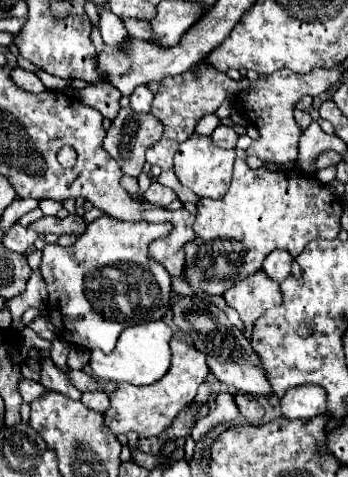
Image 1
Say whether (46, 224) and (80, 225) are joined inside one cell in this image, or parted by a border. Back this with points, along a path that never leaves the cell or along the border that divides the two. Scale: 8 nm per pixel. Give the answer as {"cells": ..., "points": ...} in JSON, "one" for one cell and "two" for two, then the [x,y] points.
{"cells":"one","points":[[63,229]]}

